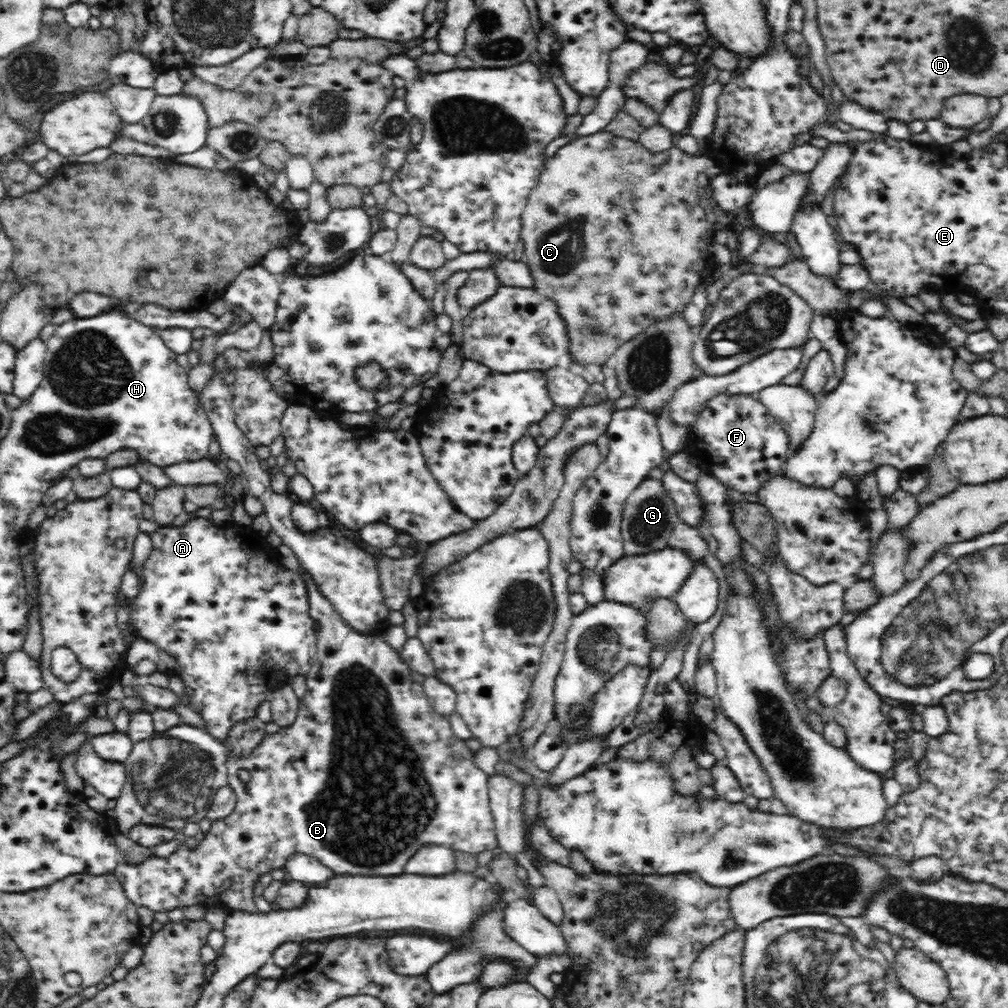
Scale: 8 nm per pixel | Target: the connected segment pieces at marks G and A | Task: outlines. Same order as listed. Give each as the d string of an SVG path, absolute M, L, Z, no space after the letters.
M644 480L638 488L632 490L628 495L621 519L621 558L623 560L630 556L642 556L668 546L672 528L676 522L680 522L671 500L661 490L659 480Z
M194 518L185 526L159 527L149 536L152 541L152 550L150 550L148 558L145 558L140 566L136 566L140 581L136 596L126 600L121 585L118 585L111 596L111 602L117 610L122 610L122 608L128 610L129 622L131 622L136 638L140 640L144 638L144 642L154 644L160 652L174 658L176 676L182 680L182 684L186 688L185 700L204 720L203 729L210 736L224 743L230 738L232 728L256 717L260 704L268 702L278 688L290 686L298 676L305 676L312 670L312 666L316 662L316 637L312 619L307 613L309 608L304 583L297 572L284 566L284 562L280 561L280 554L269 545L264 534L257 534L256 530L253 530L252 523L240 522L228 529L219 530L212 524L211 520Z

